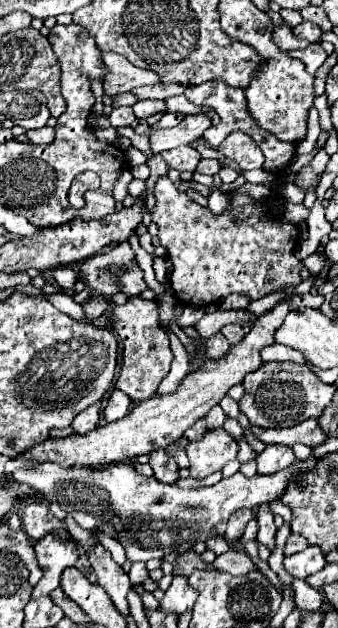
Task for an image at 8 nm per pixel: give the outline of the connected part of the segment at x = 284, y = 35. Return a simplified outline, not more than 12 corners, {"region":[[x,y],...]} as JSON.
{"region":[[287,23],[277,25],[273,41],[283,51],[303,49],[305,39],[295,37]]}

